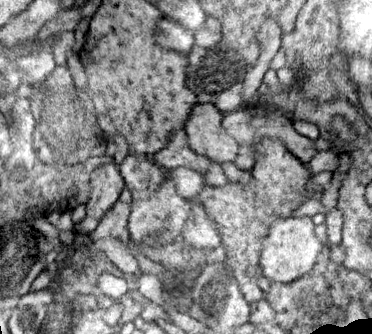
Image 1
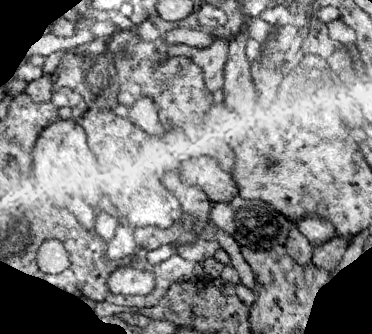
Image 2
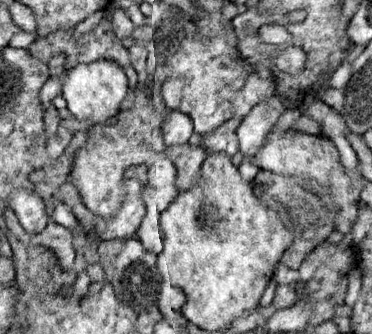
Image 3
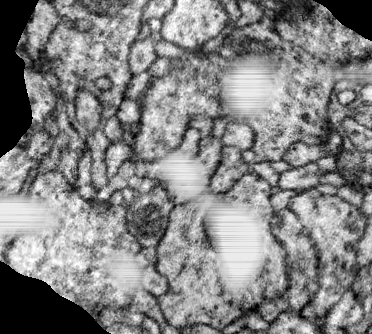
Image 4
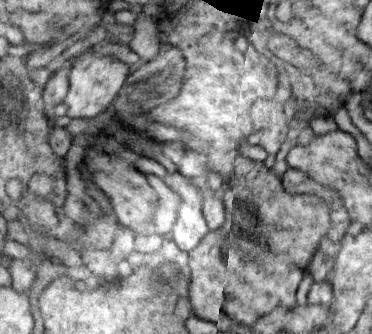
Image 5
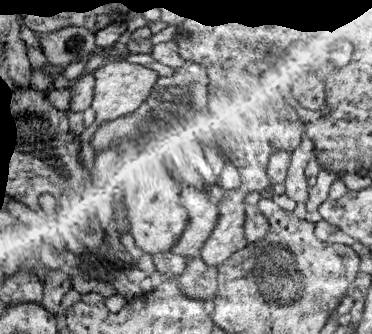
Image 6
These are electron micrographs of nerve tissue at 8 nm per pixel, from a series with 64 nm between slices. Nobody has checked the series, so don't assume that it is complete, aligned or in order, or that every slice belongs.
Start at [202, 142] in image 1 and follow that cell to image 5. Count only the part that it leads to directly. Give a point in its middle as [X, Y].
[190, 226]

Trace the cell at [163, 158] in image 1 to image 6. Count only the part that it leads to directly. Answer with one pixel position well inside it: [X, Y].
[256, 226]

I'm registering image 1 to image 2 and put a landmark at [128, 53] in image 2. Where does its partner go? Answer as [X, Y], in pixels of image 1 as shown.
[176, 284]

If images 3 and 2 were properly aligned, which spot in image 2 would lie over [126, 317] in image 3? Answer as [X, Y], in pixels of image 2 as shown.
[280, 255]

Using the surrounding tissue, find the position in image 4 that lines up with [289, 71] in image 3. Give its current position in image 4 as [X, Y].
[358, 149]

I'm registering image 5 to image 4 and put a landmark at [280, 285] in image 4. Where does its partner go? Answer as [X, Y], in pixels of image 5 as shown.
[320, 222]

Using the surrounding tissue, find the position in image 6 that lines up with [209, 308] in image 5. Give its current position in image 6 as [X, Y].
[233, 319]

